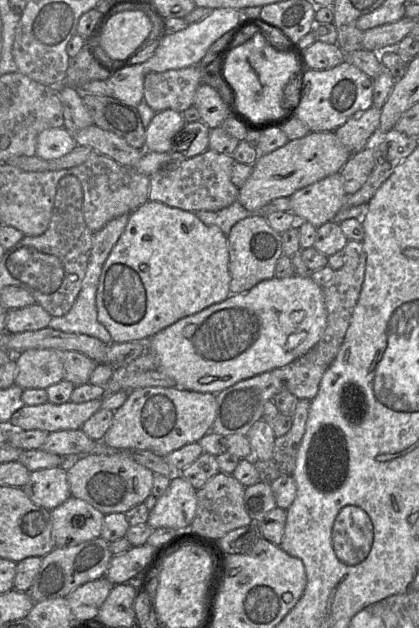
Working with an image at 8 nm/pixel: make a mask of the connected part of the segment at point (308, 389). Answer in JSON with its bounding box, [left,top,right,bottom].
[210,240,366,436]

